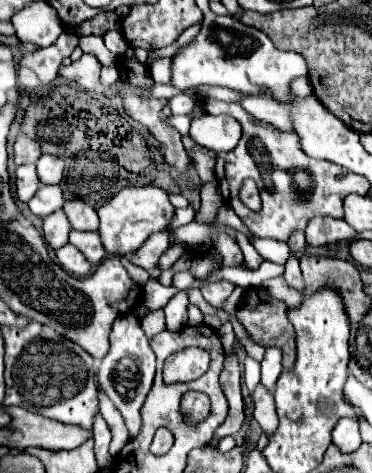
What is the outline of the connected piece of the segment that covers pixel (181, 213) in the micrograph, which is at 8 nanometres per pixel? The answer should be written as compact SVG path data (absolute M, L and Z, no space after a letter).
M191 205L186 208L179 208L175 210L175 216L171 220L171 224L167 227L168 232L172 232L179 226L183 226L193 221L193 215L195 211Z

